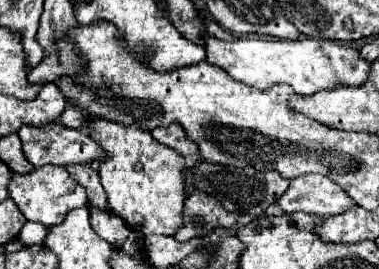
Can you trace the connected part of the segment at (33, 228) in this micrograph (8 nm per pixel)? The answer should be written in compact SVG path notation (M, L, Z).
M27 221L25 225L23 225L23 229L19 231L19 241L21 241L21 245L43 245L45 243L45 239L47 239L47 235L49 235L49 227L45 227L45 225L41 225L41 223L33 223L33 221Z

